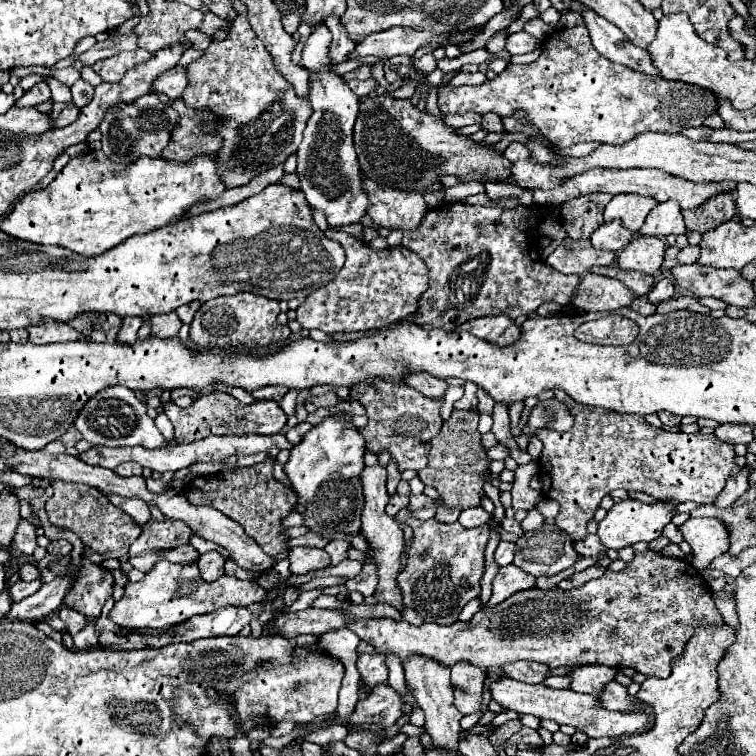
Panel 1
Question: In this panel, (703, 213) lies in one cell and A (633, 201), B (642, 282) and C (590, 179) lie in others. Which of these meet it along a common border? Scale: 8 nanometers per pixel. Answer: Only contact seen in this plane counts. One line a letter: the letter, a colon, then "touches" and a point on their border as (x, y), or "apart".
A: apart
B: apart
C: touches (708, 200)

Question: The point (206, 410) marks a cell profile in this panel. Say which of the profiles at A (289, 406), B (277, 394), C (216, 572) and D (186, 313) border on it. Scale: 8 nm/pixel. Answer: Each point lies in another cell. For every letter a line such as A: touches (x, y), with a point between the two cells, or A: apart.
A: touches (282, 409)
B: touches (268, 400)
C: apart
D: apart

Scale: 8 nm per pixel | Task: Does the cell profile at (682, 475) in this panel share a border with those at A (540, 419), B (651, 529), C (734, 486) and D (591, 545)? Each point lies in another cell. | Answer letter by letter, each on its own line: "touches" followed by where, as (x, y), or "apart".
A: touches (558, 430)
B: touches (668, 499)
C: touches (725, 485)
D: touches (582, 540)

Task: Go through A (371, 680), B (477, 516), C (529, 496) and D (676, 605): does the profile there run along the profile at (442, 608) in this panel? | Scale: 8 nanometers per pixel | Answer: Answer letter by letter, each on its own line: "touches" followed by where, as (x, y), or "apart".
A: apart
B: touches (471, 527)
C: apart
D: touches (441, 623)

